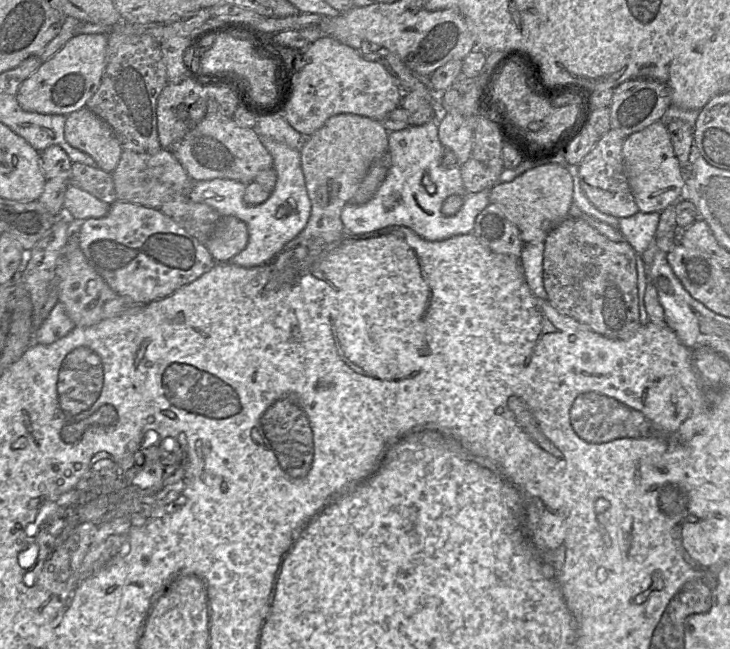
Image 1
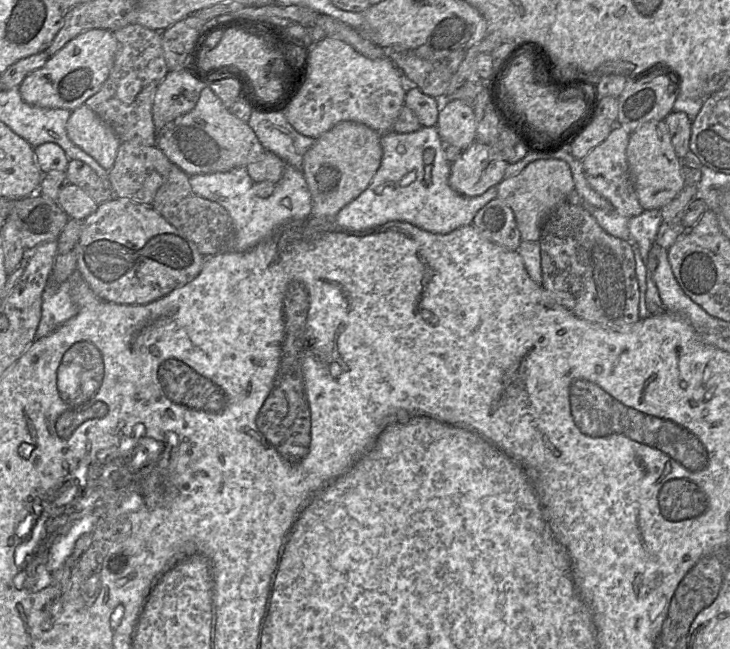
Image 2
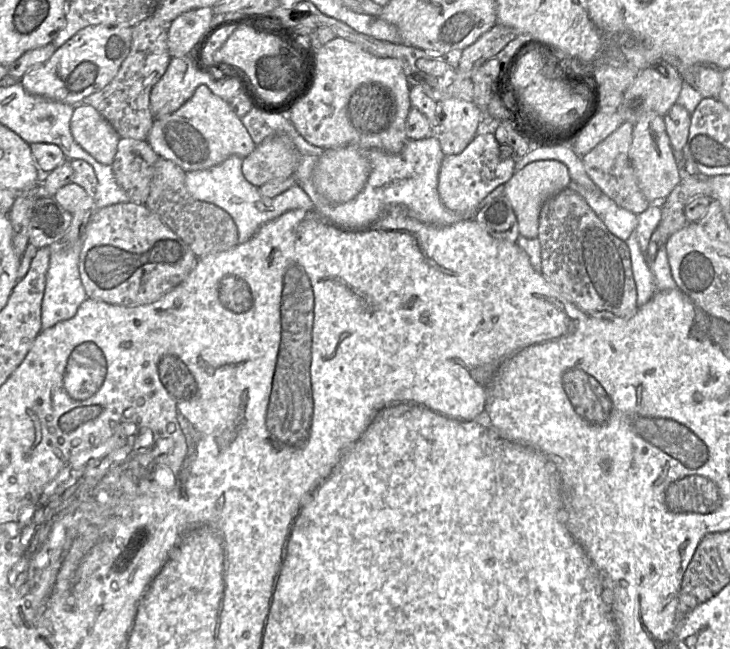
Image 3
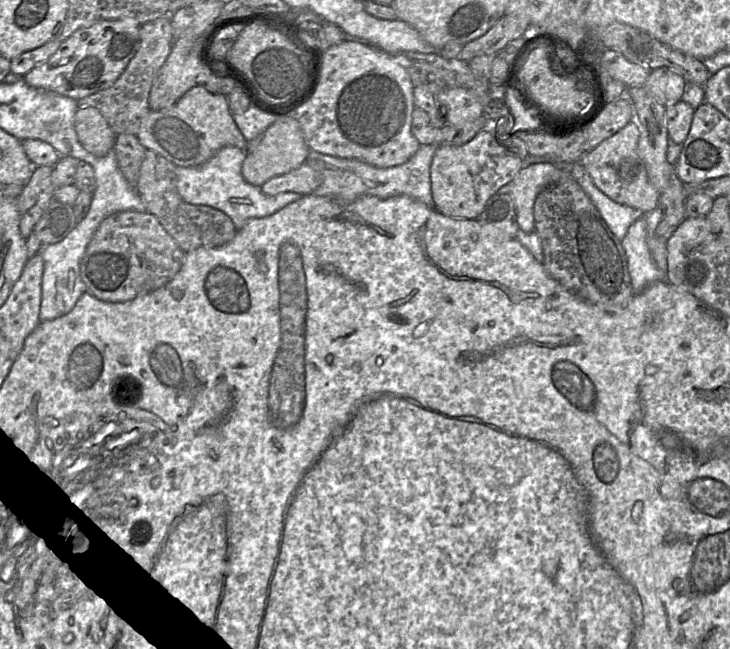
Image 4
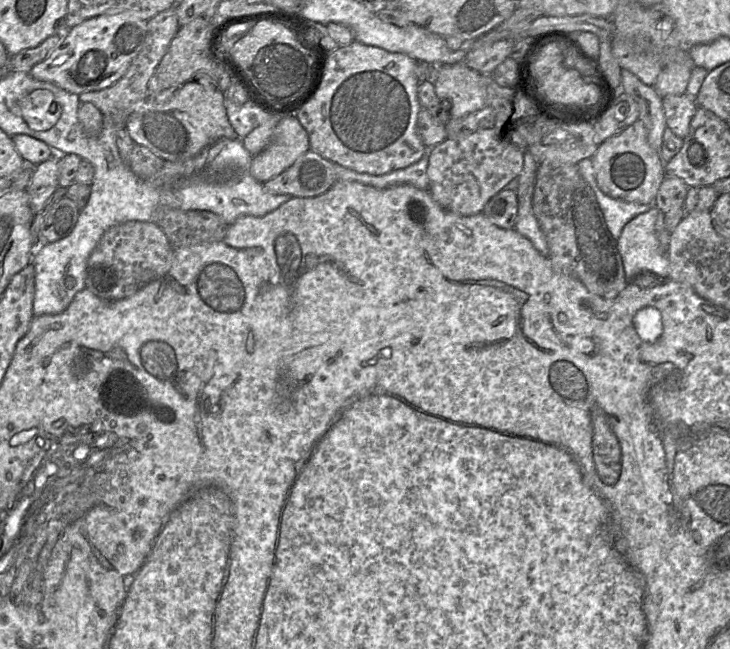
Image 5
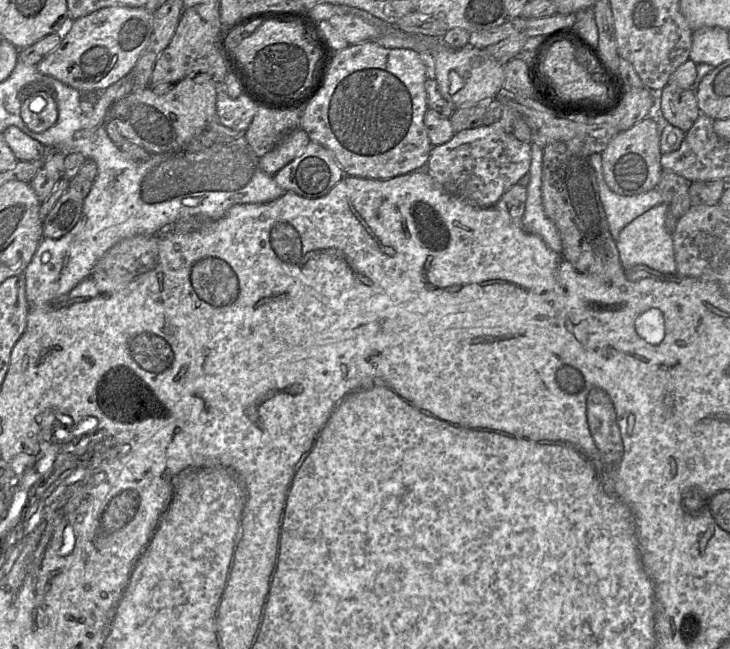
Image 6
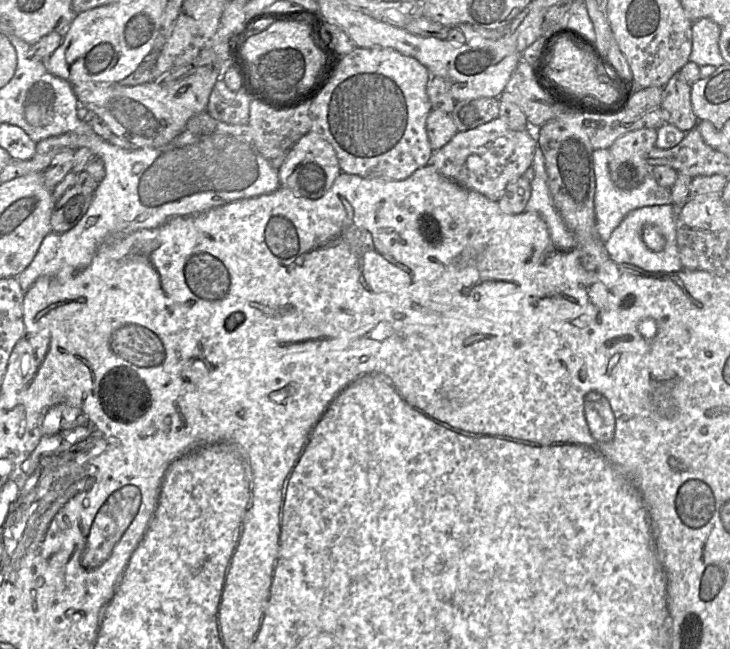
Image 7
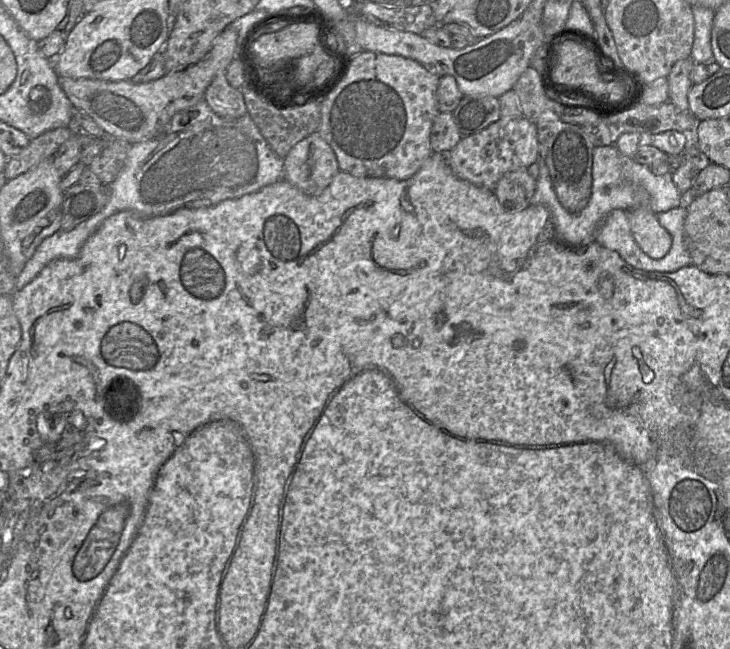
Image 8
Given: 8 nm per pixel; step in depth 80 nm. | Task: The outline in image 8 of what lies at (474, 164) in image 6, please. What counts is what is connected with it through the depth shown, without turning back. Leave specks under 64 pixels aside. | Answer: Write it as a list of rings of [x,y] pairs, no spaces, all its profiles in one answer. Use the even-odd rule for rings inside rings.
[[[525,116],[501,117],[477,133],[462,136],[457,145],[444,154],[451,170],[459,178],[493,189],[505,173],[527,168],[538,159],[539,144],[536,123]]]

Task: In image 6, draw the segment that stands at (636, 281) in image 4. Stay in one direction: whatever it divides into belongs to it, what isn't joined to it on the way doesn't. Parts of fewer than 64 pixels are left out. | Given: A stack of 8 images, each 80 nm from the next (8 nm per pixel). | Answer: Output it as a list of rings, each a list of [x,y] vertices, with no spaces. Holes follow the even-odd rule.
[[[662,203],[632,220],[620,232],[616,240],[621,265],[624,269],[636,265],[644,265],[663,275],[676,274],[672,234],[666,230],[665,219],[669,212],[669,204]]]

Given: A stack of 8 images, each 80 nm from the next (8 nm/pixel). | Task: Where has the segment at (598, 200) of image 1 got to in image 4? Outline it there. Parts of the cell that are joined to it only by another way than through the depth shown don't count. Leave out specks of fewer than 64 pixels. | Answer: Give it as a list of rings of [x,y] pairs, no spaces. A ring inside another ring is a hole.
[[[632,120],[594,149],[585,152],[580,162],[597,188],[610,199],[646,213],[658,207],[660,192],[651,184],[644,162],[638,154],[639,136],[639,126],[636,120]]]

